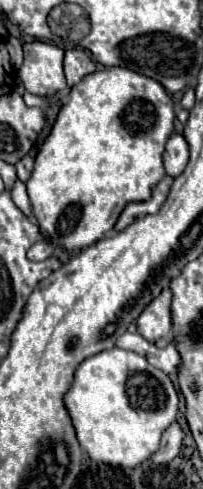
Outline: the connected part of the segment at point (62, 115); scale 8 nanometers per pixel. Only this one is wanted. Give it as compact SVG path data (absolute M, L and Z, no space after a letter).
M114 66L102 68L74 84L68 102L60 108L50 134L34 158L34 170L28 178L30 184L26 182L26 186L30 186L32 214L40 226L40 234L68 252L78 252L102 240L104 234L116 226L126 204L150 200L152 188L166 174L162 166L162 154L172 132L172 98L156 80L148 76Z

